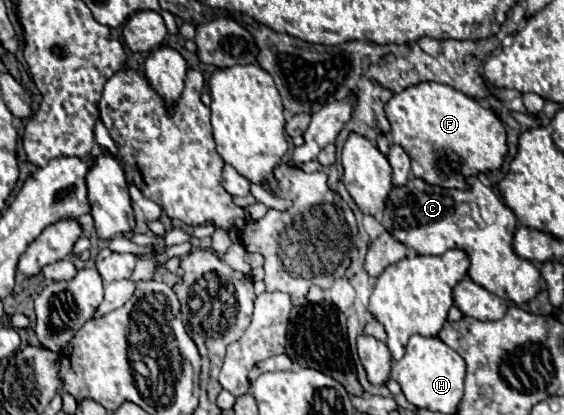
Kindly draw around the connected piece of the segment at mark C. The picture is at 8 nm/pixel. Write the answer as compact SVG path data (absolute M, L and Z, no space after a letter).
M472 176L466 182L470 190L446 190L426 184L420 178L410 178L404 186L394 186L388 194L380 224L416 254L444 254L448 248L464 250L470 258L468 276L476 284L522 306L540 292L542 280L540 270L530 260L518 258L512 250L516 216L500 196L478 178Z

